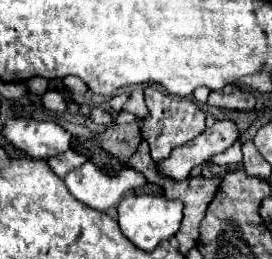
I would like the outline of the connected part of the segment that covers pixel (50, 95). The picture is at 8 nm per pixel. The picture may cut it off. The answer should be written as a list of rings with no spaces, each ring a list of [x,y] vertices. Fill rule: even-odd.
[[[45,92],[43,94],[43,106],[47,110],[57,112],[57,114],[65,114],[67,112],[67,102],[63,100],[63,96],[59,92]]]

